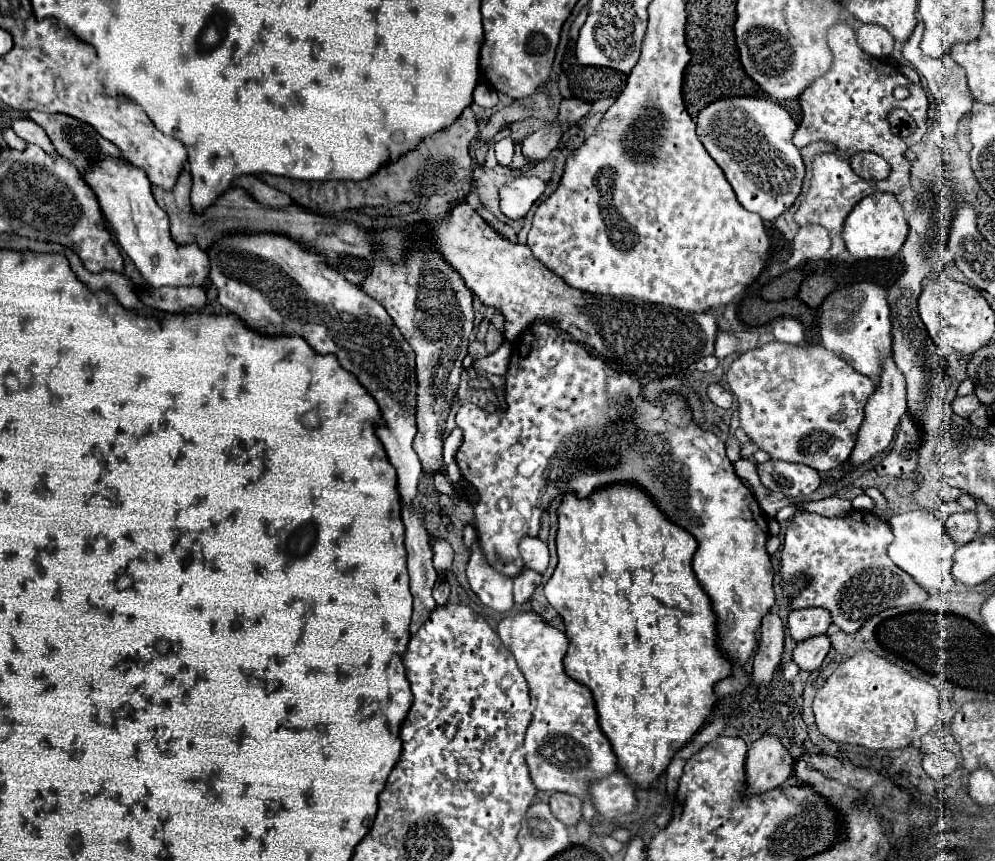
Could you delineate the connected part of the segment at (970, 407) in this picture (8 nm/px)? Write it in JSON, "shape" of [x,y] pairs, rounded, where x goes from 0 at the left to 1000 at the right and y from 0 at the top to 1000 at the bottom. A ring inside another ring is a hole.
{"shape":[[[972,459],[972,461],[960,461],[958,463],[958,477],[964,482],[964,484],[974,484],[982,473],[984,473],[984,463],[980,459]]]}

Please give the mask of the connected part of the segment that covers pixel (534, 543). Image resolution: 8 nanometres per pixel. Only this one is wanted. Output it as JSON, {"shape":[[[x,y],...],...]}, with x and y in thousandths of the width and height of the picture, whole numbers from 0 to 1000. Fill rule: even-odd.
{"shape":[[[532,621],[526,624],[522,631],[522,640],[528,652],[528,659],[538,661],[542,666],[548,663],[552,654],[552,640],[550,640],[550,633],[542,624],[532,624]]]}

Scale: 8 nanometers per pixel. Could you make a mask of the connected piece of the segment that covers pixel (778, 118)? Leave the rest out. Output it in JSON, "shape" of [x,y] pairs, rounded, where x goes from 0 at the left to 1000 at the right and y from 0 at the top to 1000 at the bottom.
{"shape":[[[735,113],[711,122],[701,134],[701,157],[711,178],[729,199],[743,236],[777,257],[797,238],[809,203],[807,185],[795,159],[801,150],[789,124],[773,113]]]}

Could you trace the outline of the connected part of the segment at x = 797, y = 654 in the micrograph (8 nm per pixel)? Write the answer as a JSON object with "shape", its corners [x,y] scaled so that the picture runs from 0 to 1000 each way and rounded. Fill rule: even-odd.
{"shape":[[[829,738],[809,742],[807,747],[801,747],[801,751],[797,756],[797,768],[807,779],[819,779],[827,770],[833,754],[835,754],[835,747],[833,747],[833,742]]]}

